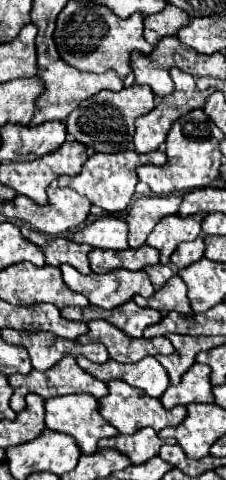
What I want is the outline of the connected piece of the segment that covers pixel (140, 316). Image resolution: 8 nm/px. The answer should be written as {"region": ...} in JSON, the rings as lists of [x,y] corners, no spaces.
{"region":[[[128,301],[112,311],[102,311],[100,307],[84,307],[82,309],[82,321],[92,321],[92,319],[106,319],[108,323],[116,325],[118,329],[126,331],[132,337],[142,337],[144,327],[154,325],[162,319],[162,313],[156,309],[142,309],[134,301]]]}

